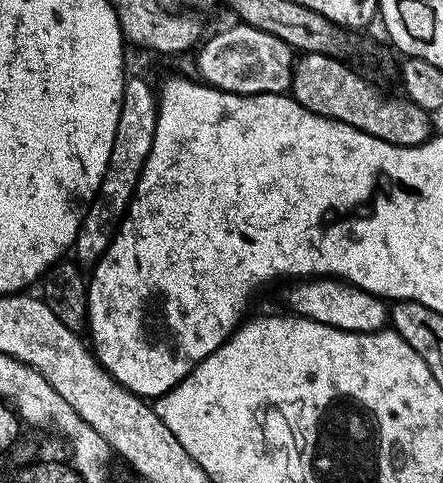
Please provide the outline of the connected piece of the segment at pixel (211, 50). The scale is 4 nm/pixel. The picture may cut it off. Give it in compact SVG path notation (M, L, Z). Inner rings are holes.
M248 23L234 26L217 32L212 39L207 37L202 40L199 56L195 59L198 78L210 87L238 95L281 95L290 92L291 68L297 58L292 47L281 41L281 37L273 37L273 33L265 33Z

